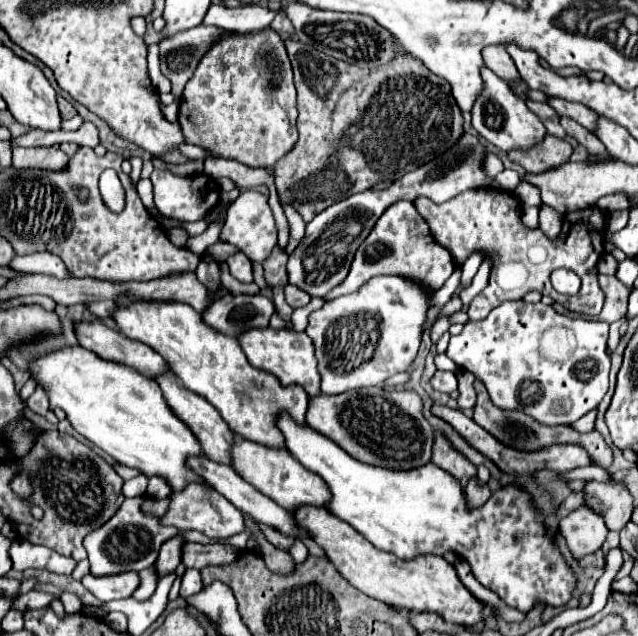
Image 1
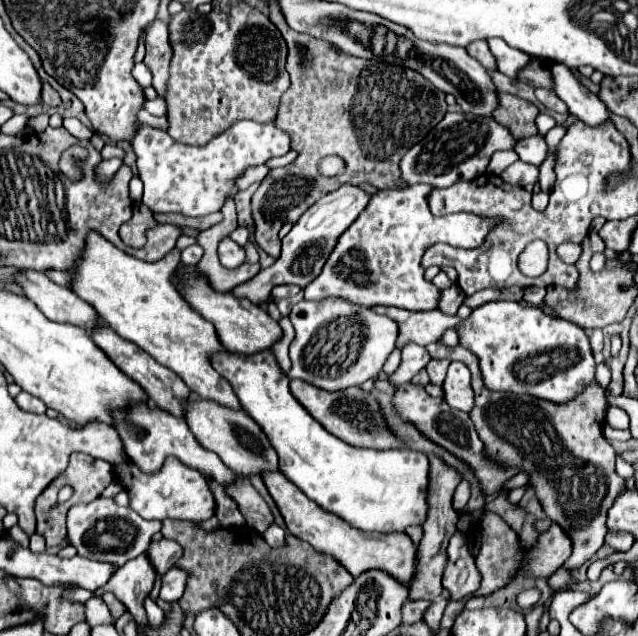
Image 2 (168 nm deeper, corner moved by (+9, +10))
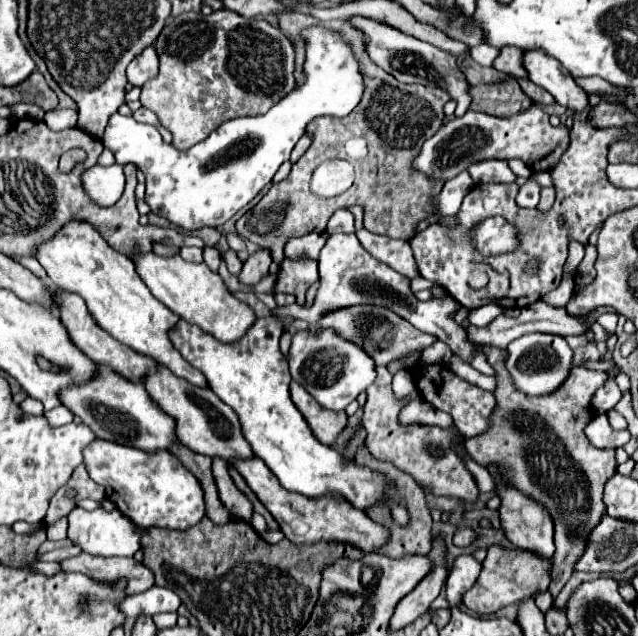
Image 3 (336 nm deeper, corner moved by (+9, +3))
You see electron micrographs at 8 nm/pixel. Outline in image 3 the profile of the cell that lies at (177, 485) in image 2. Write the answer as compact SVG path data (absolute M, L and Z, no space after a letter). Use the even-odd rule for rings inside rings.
M96 439L84 449L84 465L88 467L90 477L106 489L106 499L112 499L112 503L116 503L116 507L124 515L128 515L138 527L168 527L186 531L186 527L194 527L204 517L204 491L198 479L170 451L144 453L134 447Z

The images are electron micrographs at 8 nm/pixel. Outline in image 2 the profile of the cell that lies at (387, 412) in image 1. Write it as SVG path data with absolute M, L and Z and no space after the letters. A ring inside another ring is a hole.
M290 380L290 390L294 398L336 438L344 440L350 446L364 446L364 448L402 448L402 444L392 436L390 430L386 430L386 422L380 414L380 408L372 394L362 392L360 388L348 388L344 392L324 392L322 388L316 388L312 384L306 384L304 380Z

